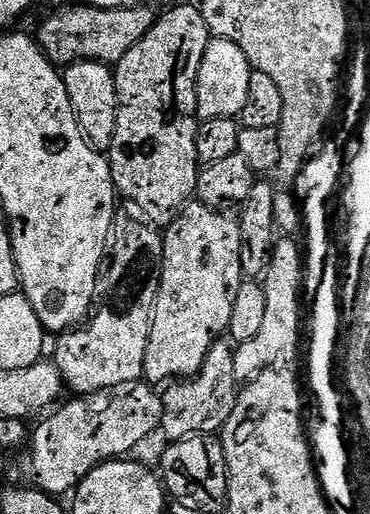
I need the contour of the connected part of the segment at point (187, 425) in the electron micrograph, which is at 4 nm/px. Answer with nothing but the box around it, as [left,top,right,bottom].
[159,342,242,442]

